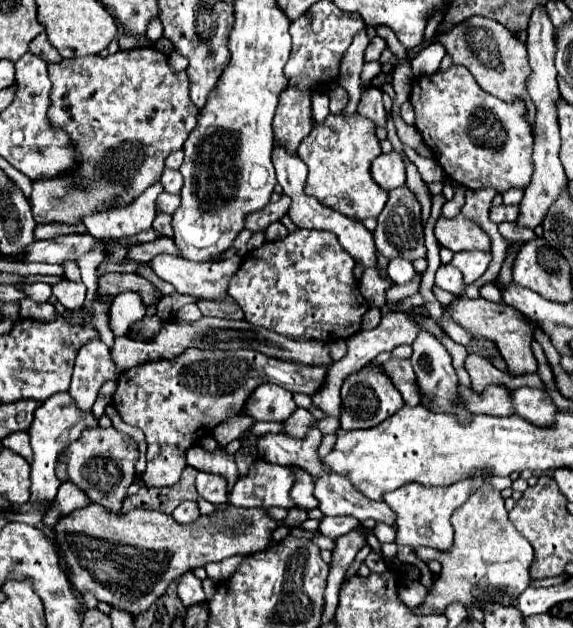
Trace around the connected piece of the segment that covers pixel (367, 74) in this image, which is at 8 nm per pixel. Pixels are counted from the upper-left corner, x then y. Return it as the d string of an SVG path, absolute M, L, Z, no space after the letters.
M378 60L366 62L366 64L364 64L364 72L362 72L362 90L366 90L366 88L368 88L368 82L370 82L374 76L378 76L380 72L382 72L382 66L380 66Z

